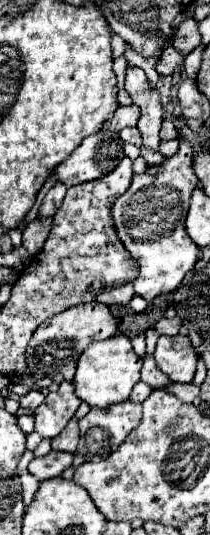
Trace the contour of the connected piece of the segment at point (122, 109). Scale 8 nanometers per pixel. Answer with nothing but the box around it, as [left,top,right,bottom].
[107,104,141,132]

